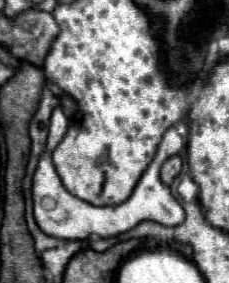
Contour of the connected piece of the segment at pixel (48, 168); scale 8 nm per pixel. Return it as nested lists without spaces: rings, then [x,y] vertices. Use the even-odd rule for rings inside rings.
[[[60,107],[54,109],[52,113],[52,119],[50,119],[50,133],[48,133],[48,143],[46,143],[46,151],[42,153],[40,161],[38,161],[38,167],[36,167],[36,173],[34,173],[34,179],[32,179],[32,195],[34,195],[34,217],[36,217],[36,223],[38,227],[46,233],[46,235],[52,235],[52,237],[58,237],[58,239],[86,239],[88,235],[98,235],[98,237],[114,237],[114,235],[120,235],[120,233],[126,233],[130,231],[132,227],[136,227],[140,221],[144,219],[150,219],[150,221],[158,221],[162,225],[178,225],[182,223],[184,219],[184,209],[182,205],[172,197],[170,189],[160,181],[160,167],[162,163],[170,157],[170,155],[176,155],[180,153],[182,149],[182,137],[180,133],[176,131],[176,127],[170,127],[160,145],[158,145],[158,151],[156,151],[156,157],[152,159],[152,163],[148,165],[148,169],[144,171],[144,175],[140,177],[138,185],[134,187],[132,195],[128,197],[128,201],[120,203],[120,205],[114,205],[114,207],[94,207],[78,197],[74,197],[72,193],[66,191],[66,187],[62,185],[56,169],[54,169],[54,163],[52,163],[52,149],[62,141],[62,137],[66,135],[66,129],[68,129],[68,119],[66,115],[62,113]]]

